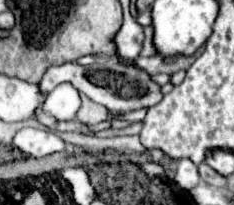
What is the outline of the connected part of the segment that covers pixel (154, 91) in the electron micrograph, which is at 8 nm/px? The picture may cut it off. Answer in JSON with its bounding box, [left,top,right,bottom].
[39,59,163,113]

